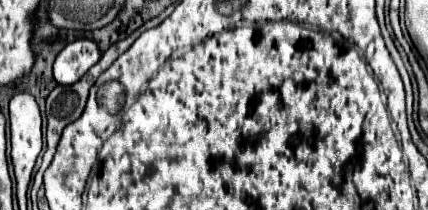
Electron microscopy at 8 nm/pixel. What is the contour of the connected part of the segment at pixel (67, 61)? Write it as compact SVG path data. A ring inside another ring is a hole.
M74 40L56 56L54 80L60 86L70 86L78 82L98 60L100 60L100 50L96 42Z

